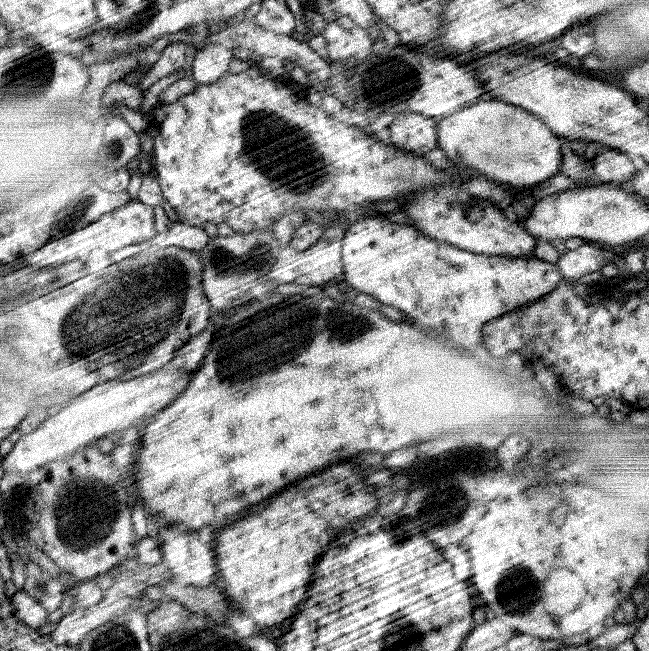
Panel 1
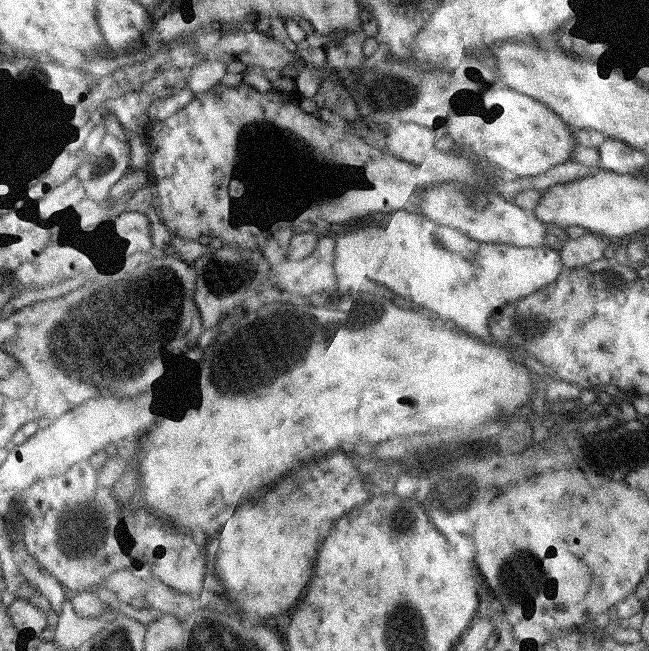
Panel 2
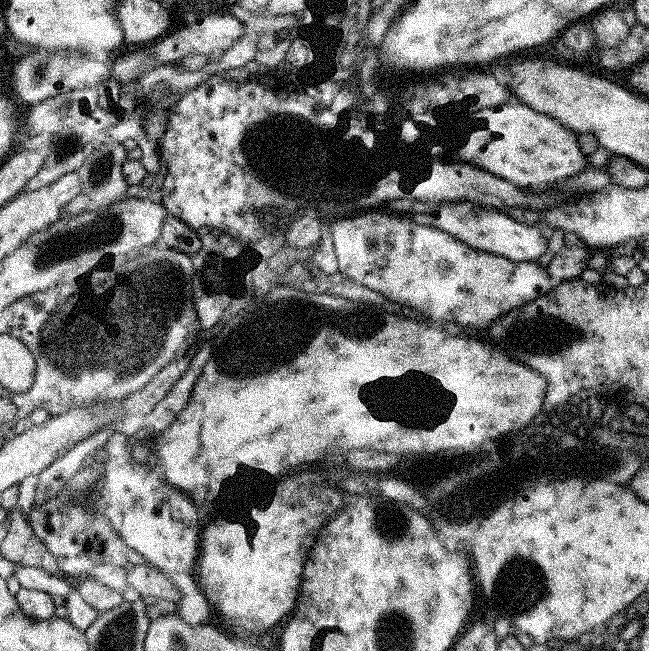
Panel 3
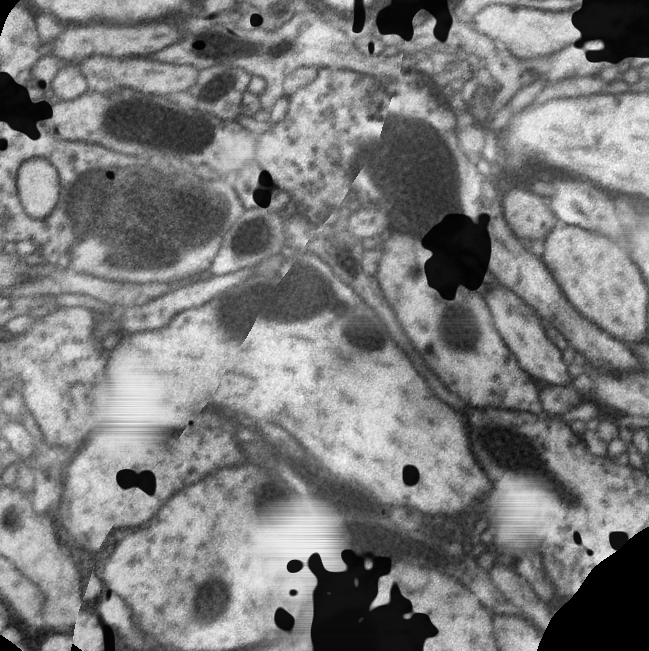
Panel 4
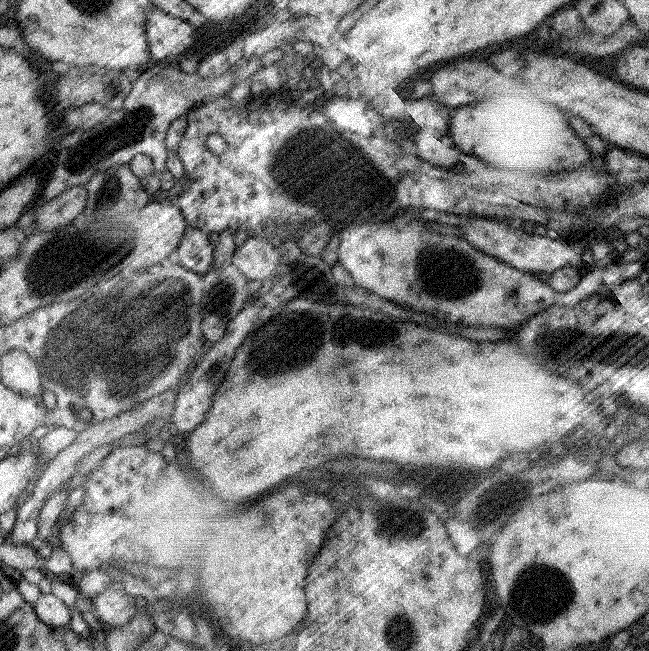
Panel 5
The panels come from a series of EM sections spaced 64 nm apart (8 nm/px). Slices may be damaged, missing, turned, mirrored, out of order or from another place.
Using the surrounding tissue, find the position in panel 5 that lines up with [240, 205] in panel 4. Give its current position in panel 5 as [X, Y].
[196, 272]

